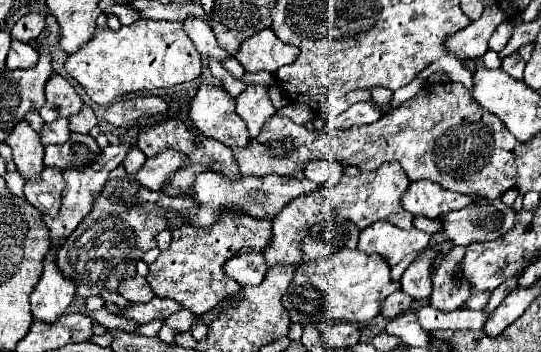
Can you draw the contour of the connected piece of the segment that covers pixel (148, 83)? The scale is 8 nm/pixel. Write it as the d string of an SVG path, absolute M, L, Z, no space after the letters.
M140 18L130 26L122 26L118 32L96 30L94 38L86 46L68 56L66 70L74 80L78 80L90 100L108 106L114 98L126 92L172 88L200 78L202 56L184 32L182 20L154 22Z

